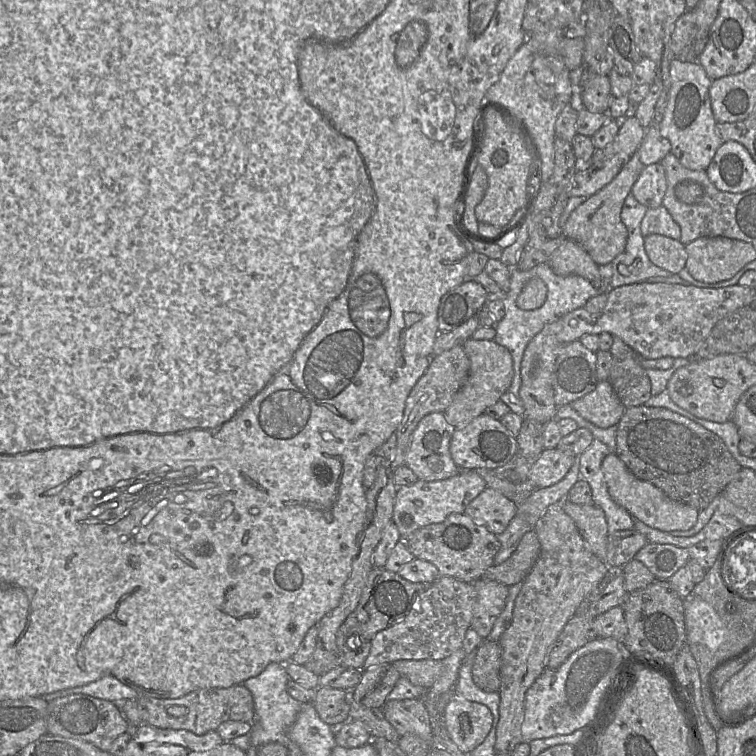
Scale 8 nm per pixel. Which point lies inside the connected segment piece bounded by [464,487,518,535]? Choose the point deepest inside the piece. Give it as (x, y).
(491, 508)

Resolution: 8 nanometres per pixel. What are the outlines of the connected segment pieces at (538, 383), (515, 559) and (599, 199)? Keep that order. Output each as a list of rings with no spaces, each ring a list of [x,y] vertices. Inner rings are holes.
[[[561,319],[552,321],[536,334],[528,343],[522,359],[521,387],[519,396],[524,404],[524,418],[536,420],[546,424],[549,420],[556,418],[557,406],[554,400],[553,373],[559,347],[567,343],[559,343],[557,334],[560,331]]]
[[[534,529],[529,530],[523,535],[517,548],[507,560],[498,565],[492,565],[480,578],[494,580],[510,587],[520,581],[524,581],[524,579],[532,569],[533,565],[537,561],[539,554],[540,542],[538,535]]]
[[[636,151],[622,166],[619,173],[605,187],[588,197],[569,216],[564,227],[564,234],[579,244],[598,265],[612,263],[613,260],[625,251],[628,231],[621,220],[621,211],[625,199],[632,192],[644,165]]]

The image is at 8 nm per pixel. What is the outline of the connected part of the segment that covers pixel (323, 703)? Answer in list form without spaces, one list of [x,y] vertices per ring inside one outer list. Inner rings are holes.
[[[318,687],[313,705],[325,723],[338,728],[349,720],[350,691],[330,687]]]

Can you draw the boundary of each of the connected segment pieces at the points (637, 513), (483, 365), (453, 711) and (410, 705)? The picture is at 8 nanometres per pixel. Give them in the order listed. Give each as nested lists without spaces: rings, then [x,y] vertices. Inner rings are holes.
[[[615,452],[607,454],[601,464],[601,469],[613,500],[625,508],[633,517],[650,527],[661,531],[689,530],[698,518],[699,510],[669,498],[658,487],[650,482],[637,478]]]
[[[472,338],[466,340],[463,346],[470,360],[470,374],[450,406],[443,412],[446,421],[455,428],[466,425],[483,414],[487,407],[500,400],[514,377],[513,358],[504,346],[494,340],[474,340]]]
[[[454,695],[445,707],[444,720],[451,740],[469,753],[489,734],[493,715],[486,705]]]
[[[422,699],[387,700],[382,710],[400,737],[414,734],[434,745],[429,714]]]

